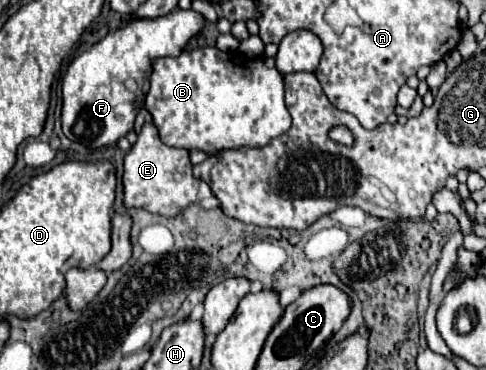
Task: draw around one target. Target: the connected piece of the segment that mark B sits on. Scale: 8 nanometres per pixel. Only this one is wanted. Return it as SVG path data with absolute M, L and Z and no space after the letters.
M198 47L192 51L182 51L176 57L154 59L150 73L150 91L146 95L144 107L150 111L164 145L186 151L196 149L208 155L240 147L266 147L274 137L286 133L292 123L292 117L284 105L282 75L278 75L274 59L248 59L242 55L220 51L216 47Z

